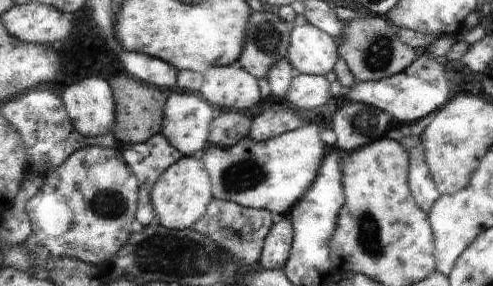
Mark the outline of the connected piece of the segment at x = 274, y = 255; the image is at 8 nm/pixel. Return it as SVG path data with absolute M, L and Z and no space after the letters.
M276 218L276 224L265 238L258 267L266 270L283 269L292 256L293 236L293 224L290 224L290 220Z

